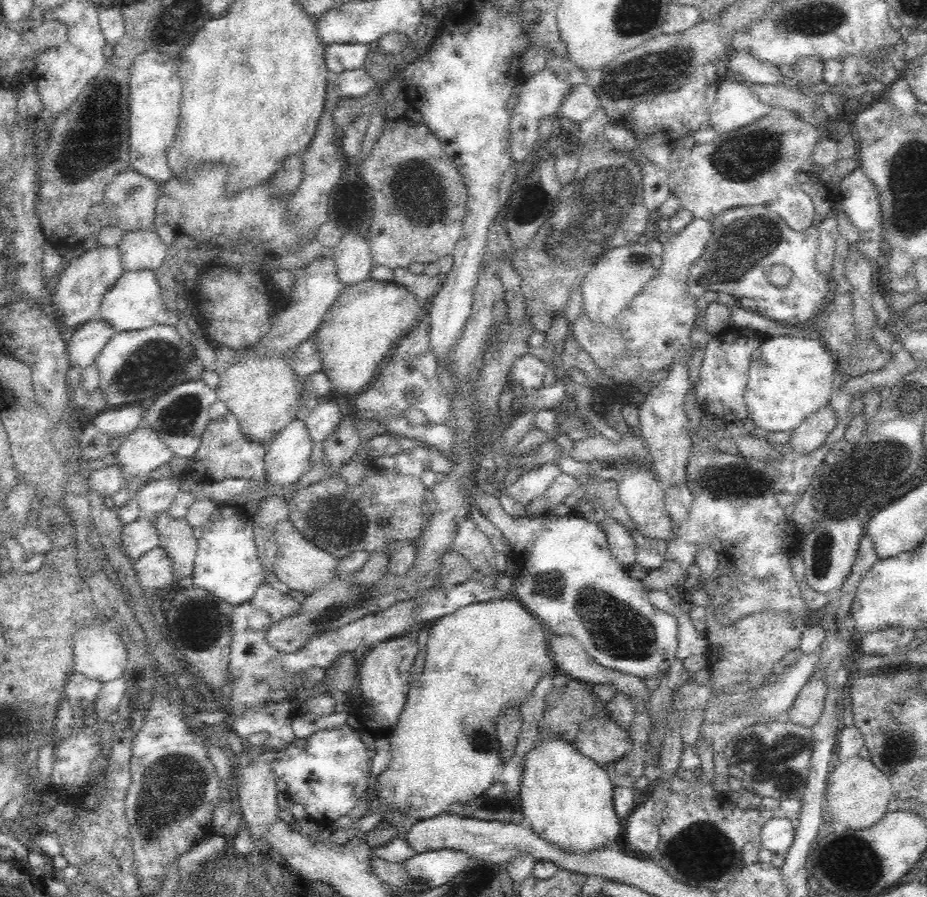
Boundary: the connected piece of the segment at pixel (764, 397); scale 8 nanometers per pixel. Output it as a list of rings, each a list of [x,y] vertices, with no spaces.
[[[816,334],[810,338],[776,336],[766,340],[758,352],[760,356],[750,364],[744,394],[750,420],[756,424],[756,428],[762,428],[770,434],[792,432],[808,416],[820,412],[824,406],[830,406],[832,382],[834,372],[838,372],[838,362]]]

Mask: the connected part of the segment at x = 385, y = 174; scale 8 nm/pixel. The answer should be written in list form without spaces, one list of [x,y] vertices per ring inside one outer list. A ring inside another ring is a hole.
[[[398,118],[388,120],[382,128],[382,134],[378,136],[374,148],[368,152],[368,156],[360,162],[360,176],[374,192],[374,214],[372,224],[366,234],[374,266],[388,266],[390,270],[408,270],[410,264],[434,264],[438,258],[452,254],[460,232],[462,232],[462,220],[466,216],[466,200],[468,190],[464,184],[464,178],[452,158],[442,148],[440,140],[430,132],[426,124],[416,124],[410,118]]]

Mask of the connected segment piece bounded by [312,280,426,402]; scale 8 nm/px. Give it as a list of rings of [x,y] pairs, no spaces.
[[[364,280],[356,286],[346,286],[340,292],[340,296],[332,304],[332,308],[328,308],[328,312],[324,314],[324,320],[322,320],[322,324],[318,326],[318,330],[312,338],[318,344],[318,350],[320,350],[322,372],[328,376],[328,380],[340,392],[340,396],[344,392],[348,402],[350,402],[350,396],[354,400],[354,396],[358,392],[362,392],[364,388],[368,388],[372,384],[378,362],[382,362],[382,358],[390,358],[394,342],[402,340],[406,334],[410,334],[410,330],[422,320],[424,310],[426,308],[420,306],[416,296],[412,292],[408,292],[404,286],[398,286],[396,282]]]

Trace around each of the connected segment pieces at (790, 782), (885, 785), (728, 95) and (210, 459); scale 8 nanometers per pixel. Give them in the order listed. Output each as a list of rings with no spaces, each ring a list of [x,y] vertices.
[[[758,722],[744,728],[724,750],[728,766],[738,766],[744,774],[742,790],[764,798],[778,800],[802,800],[810,774],[810,762],[814,754],[812,728],[798,726],[794,722]]]
[[[848,758],[846,762],[840,762],[836,770],[828,776],[826,784],[826,800],[828,800],[828,812],[832,822],[844,824],[852,830],[864,830],[878,824],[888,814],[888,802],[892,800],[892,782],[884,772],[880,772],[870,758]]]
[[[728,78],[720,84],[716,102],[710,108],[710,128],[714,128],[720,136],[740,130],[768,114],[772,114],[772,106],[760,102],[758,96],[750,92],[750,86]]]
[[[228,414],[222,420],[214,420],[206,426],[200,438],[200,448],[198,452],[188,460],[188,470],[186,472],[196,472],[192,474],[194,482],[222,482],[222,480],[266,480],[266,468],[264,468],[264,458],[266,452],[262,444],[250,442],[242,432],[238,420]]]

